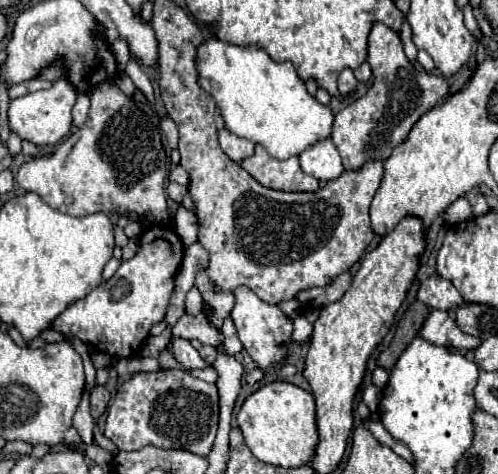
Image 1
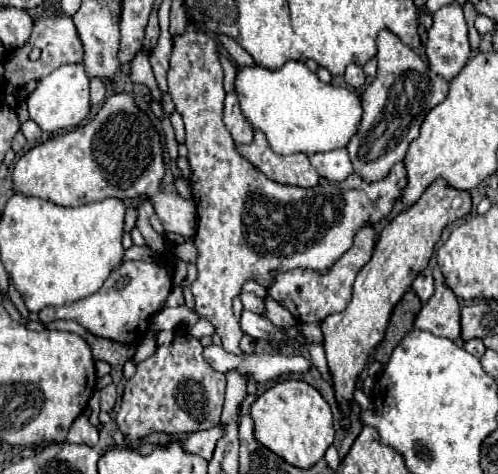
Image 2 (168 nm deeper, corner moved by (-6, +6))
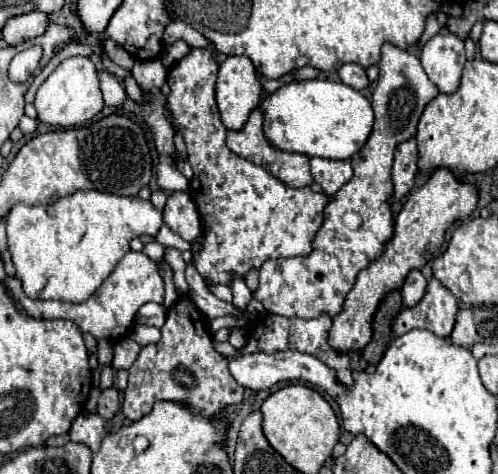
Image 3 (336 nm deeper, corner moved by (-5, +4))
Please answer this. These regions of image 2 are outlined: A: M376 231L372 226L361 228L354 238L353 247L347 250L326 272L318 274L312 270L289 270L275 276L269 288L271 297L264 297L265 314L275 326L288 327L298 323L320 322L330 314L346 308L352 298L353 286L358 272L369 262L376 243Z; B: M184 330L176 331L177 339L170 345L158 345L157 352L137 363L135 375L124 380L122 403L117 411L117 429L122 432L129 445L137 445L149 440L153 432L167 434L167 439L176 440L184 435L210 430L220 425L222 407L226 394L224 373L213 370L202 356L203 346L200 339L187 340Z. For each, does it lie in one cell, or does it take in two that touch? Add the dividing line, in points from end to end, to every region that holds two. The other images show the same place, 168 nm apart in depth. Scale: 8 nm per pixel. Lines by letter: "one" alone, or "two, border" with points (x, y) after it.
A: two, border (270, 297), (281, 303), (299, 321)
B: one

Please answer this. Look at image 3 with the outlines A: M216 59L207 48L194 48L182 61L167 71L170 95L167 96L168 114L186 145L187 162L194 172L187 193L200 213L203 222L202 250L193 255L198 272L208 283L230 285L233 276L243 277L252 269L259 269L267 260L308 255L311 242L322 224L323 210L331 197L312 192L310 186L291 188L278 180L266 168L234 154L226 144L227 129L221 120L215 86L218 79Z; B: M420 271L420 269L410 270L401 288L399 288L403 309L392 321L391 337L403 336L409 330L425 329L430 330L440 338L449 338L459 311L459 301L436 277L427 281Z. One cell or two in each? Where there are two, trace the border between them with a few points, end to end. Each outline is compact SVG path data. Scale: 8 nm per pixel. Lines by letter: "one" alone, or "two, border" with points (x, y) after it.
A: one
B: two, border (428, 281), (421, 298), (413, 306), (403, 307)

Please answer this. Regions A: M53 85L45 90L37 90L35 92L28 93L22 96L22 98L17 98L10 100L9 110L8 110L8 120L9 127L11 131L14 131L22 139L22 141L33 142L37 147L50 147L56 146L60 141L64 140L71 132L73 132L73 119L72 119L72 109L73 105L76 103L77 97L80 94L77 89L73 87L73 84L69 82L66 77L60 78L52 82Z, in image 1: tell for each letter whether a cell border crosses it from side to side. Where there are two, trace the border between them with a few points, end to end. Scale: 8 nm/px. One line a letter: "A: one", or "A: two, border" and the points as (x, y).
A: one

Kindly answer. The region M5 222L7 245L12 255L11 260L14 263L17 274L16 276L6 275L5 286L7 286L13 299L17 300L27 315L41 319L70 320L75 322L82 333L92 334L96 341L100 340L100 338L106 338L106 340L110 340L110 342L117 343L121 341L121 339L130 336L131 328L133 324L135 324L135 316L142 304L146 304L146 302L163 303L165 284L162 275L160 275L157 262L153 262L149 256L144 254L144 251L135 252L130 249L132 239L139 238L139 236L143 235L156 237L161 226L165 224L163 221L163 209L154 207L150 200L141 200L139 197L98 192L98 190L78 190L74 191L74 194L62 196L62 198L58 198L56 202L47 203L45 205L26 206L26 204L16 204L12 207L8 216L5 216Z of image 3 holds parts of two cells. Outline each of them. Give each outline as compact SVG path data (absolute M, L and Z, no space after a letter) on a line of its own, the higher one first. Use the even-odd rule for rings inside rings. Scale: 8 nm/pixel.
M98 190L74 191L74 194L62 196L56 202L45 205L16 204L8 216L5 216L5 222L11 260L27 296L35 300L64 300L73 303L86 301L95 290L98 290L118 261L131 251L132 239L143 235L156 237L161 226L165 224L163 209L154 207L150 200Z
M128 251L116 264L110 276L102 282L98 290L91 294L84 302L73 303L64 300L35 300L27 296L22 288L22 281L18 276L7 276L5 286L9 289L13 299L16 299L27 315L41 319L64 319L75 322L82 333L90 333L94 338L106 338L117 343L130 336L131 328L135 324L135 316L142 304L146 302L163 303L165 284L160 275L157 262L142 252Z

